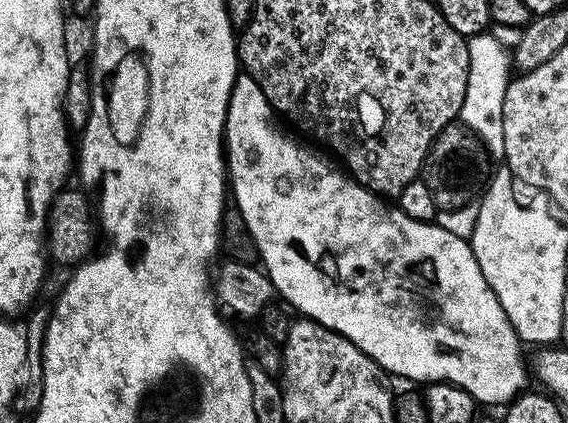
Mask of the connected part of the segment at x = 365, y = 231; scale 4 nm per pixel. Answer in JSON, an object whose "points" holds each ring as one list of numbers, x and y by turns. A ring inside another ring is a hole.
{"points":[[248,75,238,76,237,82,233,84,225,116,223,145,227,150,227,177,231,182,232,200,233,197,237,200,234,201,235,207,243,215,243,219,255,239,260,264,268,273,269,280,273,282,273,288,279,297,290,301,301,312,298,314,302,318,315,321,324,329,343,335,348,341,355,343,355,347,359,347,359,351,366,353,386,374,394,373,395,376,406,377,409,381,456,385,458,389,468,393,474,401,482,406,501,404,504,406,518,396,526,388,527,357,521,354,523,342,517,336,515,327,511,327,511,319,507,319,507,311,503,311,495,291,491,291,487,279,483,279,483,271,479,271,479,263,473,254,472,244,466,238,464,241,459,234,437,225,438,223,411,219,400,207,386,203,376,193,353,180,348,172,342,171,336,164,333,166,327,158,320,157,315,150,300,145,293,137,288,137,273,122,273,117,275,118,275,111,270,107,269,100,263,95,259,83,255,83,255,79,251,79]]}

